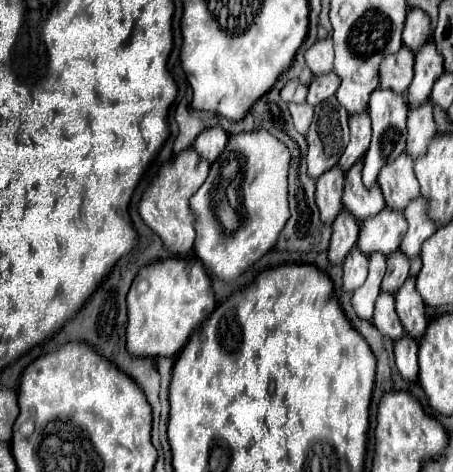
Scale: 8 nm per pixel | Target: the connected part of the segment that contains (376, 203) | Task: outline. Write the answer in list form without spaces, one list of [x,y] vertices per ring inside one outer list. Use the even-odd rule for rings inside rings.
[[[362,161],[354,163],[352,169],[346,173],[346,187],[344,187],[342,203],[358,221],[374,217],[386,207],[382,191],[378,185],[374,185],[372,189],[364,187],[364,183],[362,183]]]

